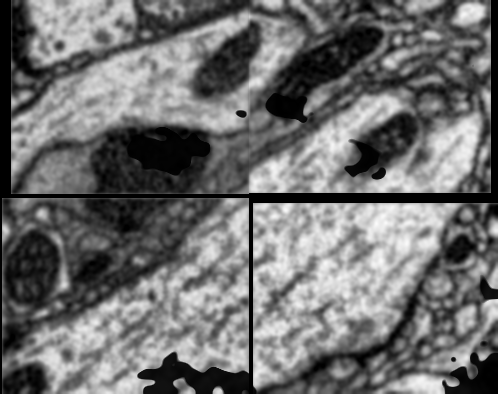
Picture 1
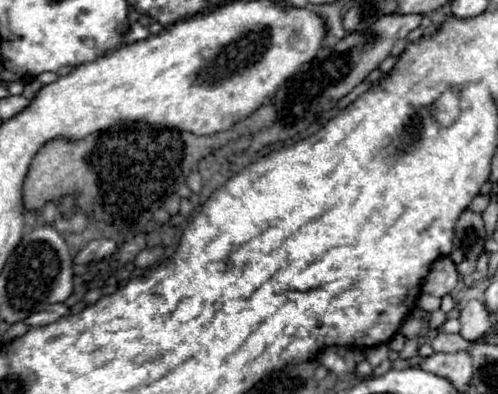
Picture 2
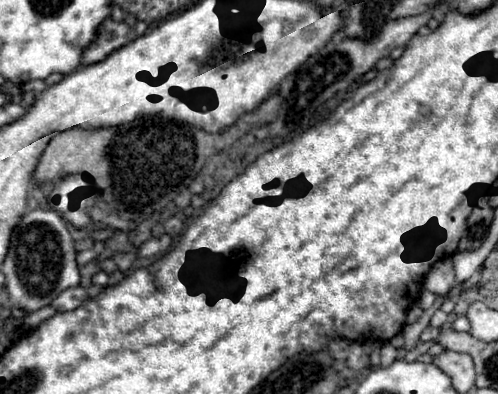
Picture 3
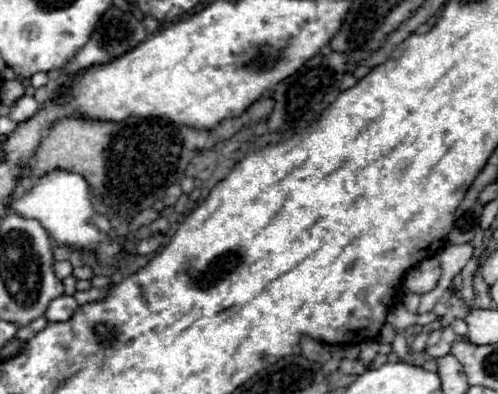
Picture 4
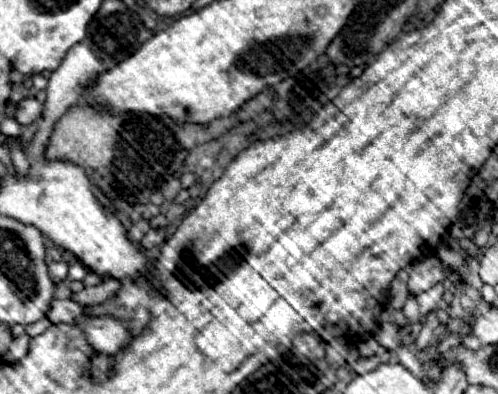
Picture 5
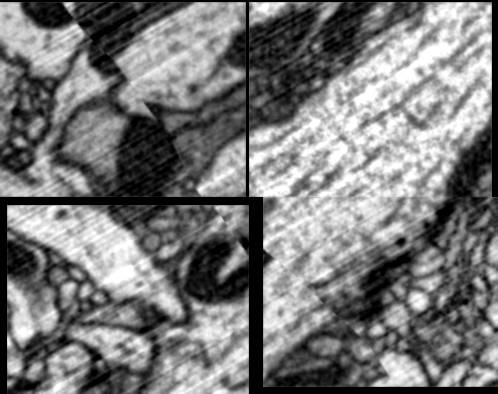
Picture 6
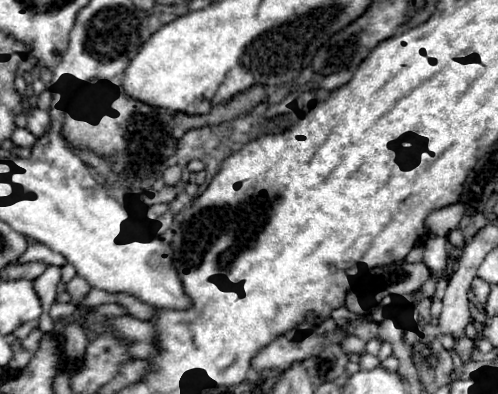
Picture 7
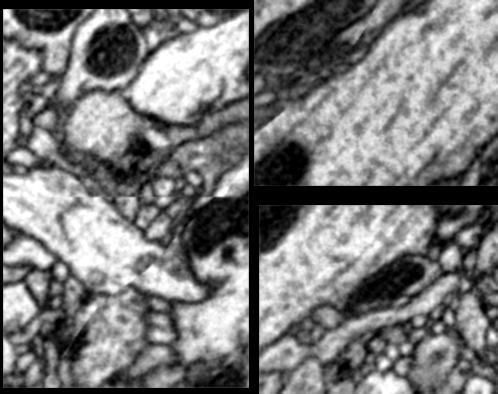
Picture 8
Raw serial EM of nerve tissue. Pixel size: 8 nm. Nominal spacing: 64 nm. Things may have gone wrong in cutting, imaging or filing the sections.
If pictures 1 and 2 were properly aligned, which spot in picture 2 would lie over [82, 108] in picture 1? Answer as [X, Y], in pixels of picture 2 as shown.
[70, 112]

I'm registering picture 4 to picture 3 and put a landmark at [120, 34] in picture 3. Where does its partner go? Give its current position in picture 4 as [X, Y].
[129, 32]

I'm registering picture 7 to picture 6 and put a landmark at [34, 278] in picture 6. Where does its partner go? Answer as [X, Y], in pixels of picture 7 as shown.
[20, 265]

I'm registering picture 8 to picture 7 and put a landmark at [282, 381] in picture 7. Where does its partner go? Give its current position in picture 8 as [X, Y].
[294, 381]

